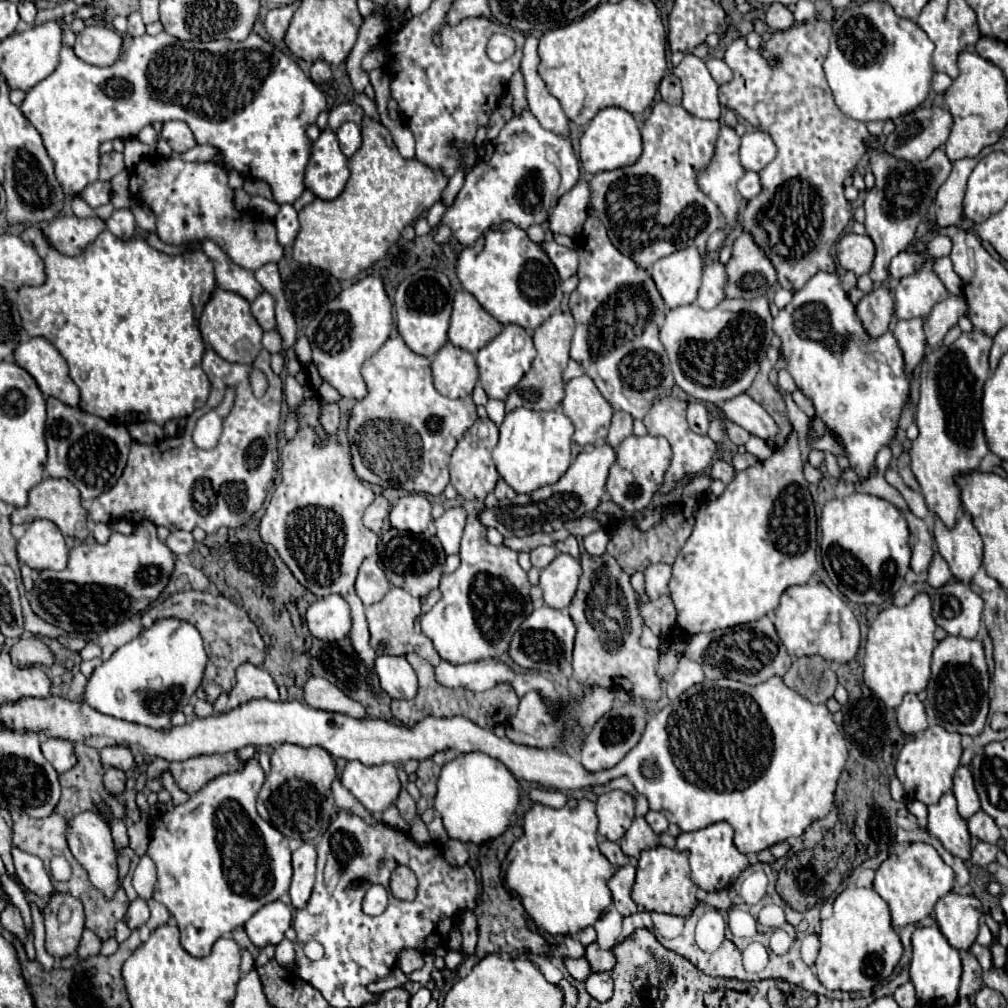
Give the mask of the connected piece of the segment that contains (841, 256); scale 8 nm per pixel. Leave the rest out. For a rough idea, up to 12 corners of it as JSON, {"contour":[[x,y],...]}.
{"contour":[[845,234],[837,260],[845,270],[863,276],[875,258],[873,240]]}

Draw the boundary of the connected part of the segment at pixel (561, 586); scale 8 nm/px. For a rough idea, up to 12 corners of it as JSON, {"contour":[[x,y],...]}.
{"contour":[[559,552],[541,570],[551,608],[567,608],[581,576],[579,560]]}

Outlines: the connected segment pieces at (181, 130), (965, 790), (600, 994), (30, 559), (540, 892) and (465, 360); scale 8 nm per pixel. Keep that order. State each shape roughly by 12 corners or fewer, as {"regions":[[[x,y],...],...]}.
{"regions":[[[185,122],[163,124],[159,139],[173,152],[195,146],[193,132]],[[959,766],[953,794],[961,818],[981,810],[969,766]],[[595,972],[585,980],[587,992],[599,1002],[613,996],[609,972]],[[33,520],[17,542],[19,562],[63,570],[67,546],[49,520]],[[533,804],[505,882],[543,932],[611,904],[595,804]],[[445,344],[431,364],[435,388],[469,396],[479,380],[475,356]]]}

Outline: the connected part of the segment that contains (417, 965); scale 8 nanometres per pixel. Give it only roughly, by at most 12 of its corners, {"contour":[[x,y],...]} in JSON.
{"contour":[[407,948],[399,956],[405,974],[421,970],[425,960],[419,950]]}

